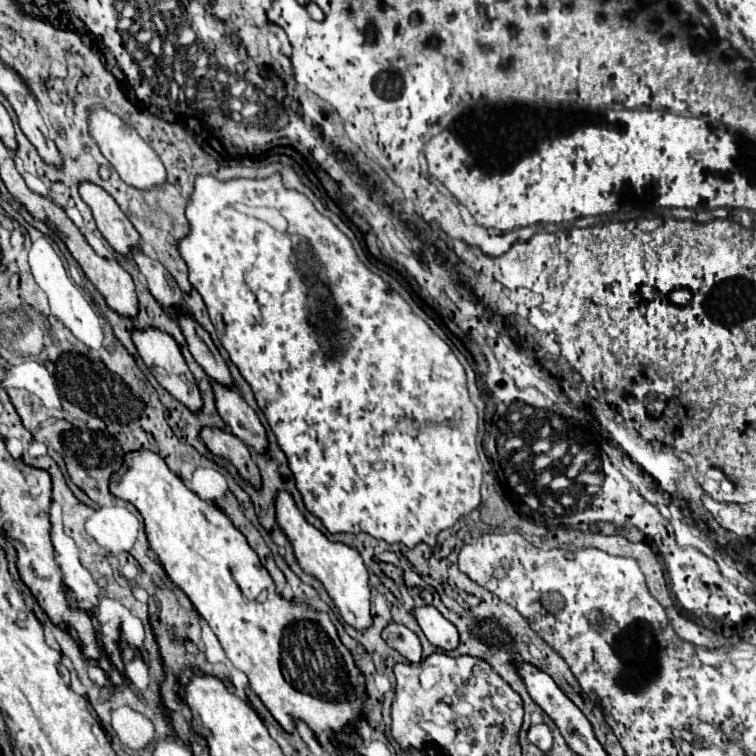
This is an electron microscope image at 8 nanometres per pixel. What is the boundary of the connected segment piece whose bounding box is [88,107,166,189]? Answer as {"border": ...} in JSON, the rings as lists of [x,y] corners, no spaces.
{"border":[[[92,107],[88,111],[88,129],[90,129],[92,139],[100,147],[100,153],[110,161],[110,165],[116,169],[116,173],[120,175],[122,181],[126,181],[128,185],[138,187],[138,189],[152,189],[154,185],[166,181],[166,169],[164,169],[160,157],[156,155],[156,151],[136,133],[136,129],[126,125],[116,113],[112,113],[104,107],[100,107],[100,109]]]}

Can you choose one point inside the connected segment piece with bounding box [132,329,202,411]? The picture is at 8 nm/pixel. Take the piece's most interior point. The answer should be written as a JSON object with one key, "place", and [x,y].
{"place":[159,351]}

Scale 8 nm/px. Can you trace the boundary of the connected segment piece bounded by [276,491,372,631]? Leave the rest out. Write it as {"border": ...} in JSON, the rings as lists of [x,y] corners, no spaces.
{"border":[[[278,491],[278,495],[276,495],[276,523],[278,523],[280,531],[292,543],[296,561],[302,567],[302,571],[316,577],[324,585],[324,589],[328,591],[328,595],[336,603],[342,619],[358,631],[364,631],[366,627],[370,627],[372,617],[370,617],[368,571],[366,571],[358,551],[344,545],[344,543],[328,541],[324,533],[314,529],[304,519],[304,515],[298,511],[298,507],[296,507],[296,503],[294,503],[294,499],[288,491]]]}

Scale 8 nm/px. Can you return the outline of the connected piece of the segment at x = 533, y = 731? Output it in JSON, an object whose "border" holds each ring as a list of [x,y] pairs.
{"border":[[[538,723],[538,725],[532,725],[530,729],[528,729],[528,739],[530,739],[530,743],[534,743],[534,745],[538,745],[542,751],[550,751],[550,747],[552,747],[552,733],[550,733],[550,729],[548,729],[548,725],[546,723]]]}

